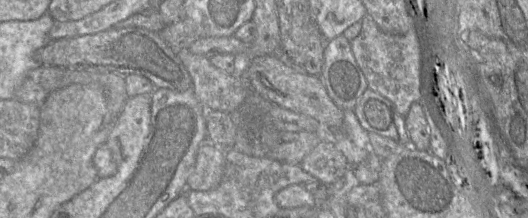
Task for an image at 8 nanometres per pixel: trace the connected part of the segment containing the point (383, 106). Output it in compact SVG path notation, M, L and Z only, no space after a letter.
M367 88L358 99L353 112L367 132L391 138L401 147L412 147L405 117L396 111L391 101L379 93Z

